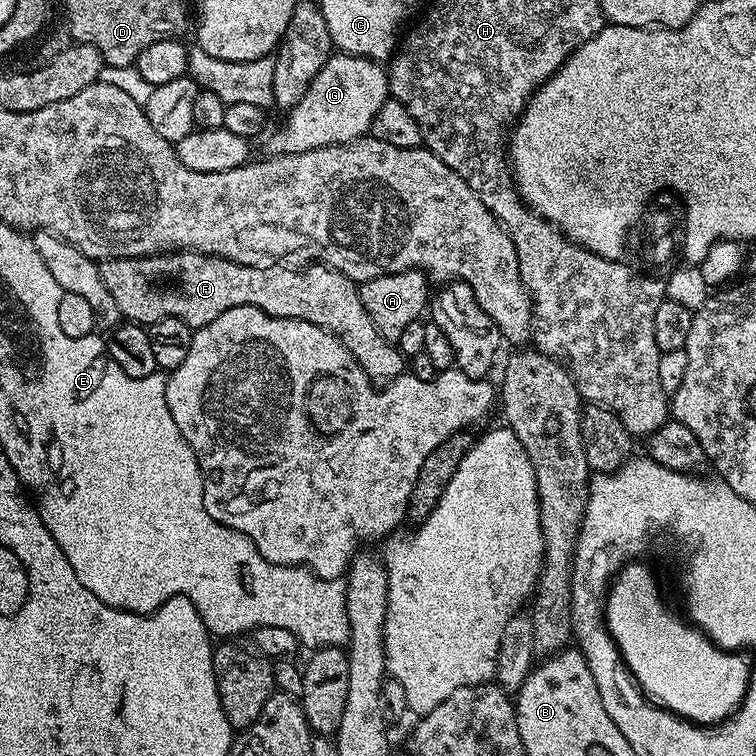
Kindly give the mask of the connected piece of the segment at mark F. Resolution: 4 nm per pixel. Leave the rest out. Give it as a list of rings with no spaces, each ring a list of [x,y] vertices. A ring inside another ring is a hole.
[[[177,250],[175,252],[162,252],[154,256],[139,256],[131,260],[130,258],[118,258],[117,260],[103,261],[100,273],[102,274],[102,282],[106,282],[106,290],[110,290],[110,294],[114,297],[114,302],[118,302],[121,317],[127,318],[129,321],[135,322],[141,326],[152,324],[158,318],[163,316],[173,316],[174,318],[182,318],[182,322],[186,322],[192,329],[201,328],[210,322],[214,322],[214,318],[218,318],[218,314],[222,314],[226,310],[230,310],[234,306],[254,306],[258,310],[262,310],[271,316],[278,318],[290,318],[291,320],[305,320],[319,328],[325,328],[327,332],[337,336],[345,346],[350,350],[350,354],[364,367],[365,372],[376,382],[391,382],[397,380],[406,372],[406,357],[399,347],[391,340],[384,340],[382,334],[378,334],[378,330],[374,326],[374,322],[370,322],[370,314],[366,314],[366,310],[362,306],[362,298],[357,281],[351,280],[346,274],[342,274],[338,270],[328,268],[325,264],[319,262],[308,265],[307,268],[294,269],[283,266],[272,266],[276,268],[268,268],[269,266],[257,266],[254,264],[239,264],[233,260],[227,260],[221,256],[207,256],[201,252],[186,252]]]

